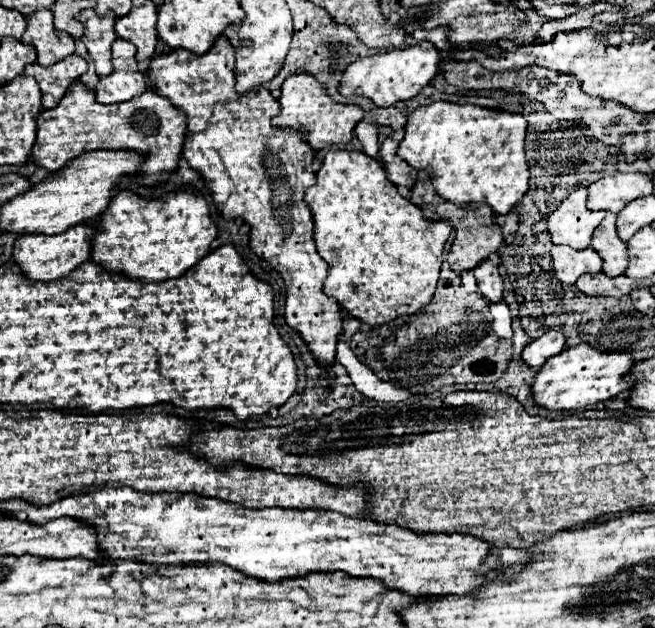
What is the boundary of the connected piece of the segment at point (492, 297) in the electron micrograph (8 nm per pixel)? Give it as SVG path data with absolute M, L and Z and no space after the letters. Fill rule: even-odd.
M482 261L478 269L474 269L474 277L478 281L480 293L490 301L490 303L500 303L502 301L502 277L498 273L498 267L492 261Z

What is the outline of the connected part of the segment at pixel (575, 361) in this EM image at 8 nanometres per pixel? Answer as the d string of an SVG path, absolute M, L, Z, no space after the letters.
M588 343L564 349L562 353L550 357L536 373L532 387L532 399L536 405L548 411L580 411L598 401L612 399L622 391L628 391L630 377L628 371L634 365L630 353L602 353Z

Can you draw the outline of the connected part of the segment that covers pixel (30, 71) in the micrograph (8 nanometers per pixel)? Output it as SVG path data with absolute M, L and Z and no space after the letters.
M70 55L66 61L60 61L52 67L42 67L38 63L28 65L24 75L30 75L38 81L42 89L42 105L44 109L52 109L58 105L58 101L64 97L68 85L84 75L88 69L88 63L80 55Z

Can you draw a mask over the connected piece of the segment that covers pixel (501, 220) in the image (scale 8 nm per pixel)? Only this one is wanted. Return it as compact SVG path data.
M510 211L506 215L496 215L494 221L496 221L496 225L500 225L500 229L504 233L504 243L510 245L516 237L516 231L518 231L518 213Z

